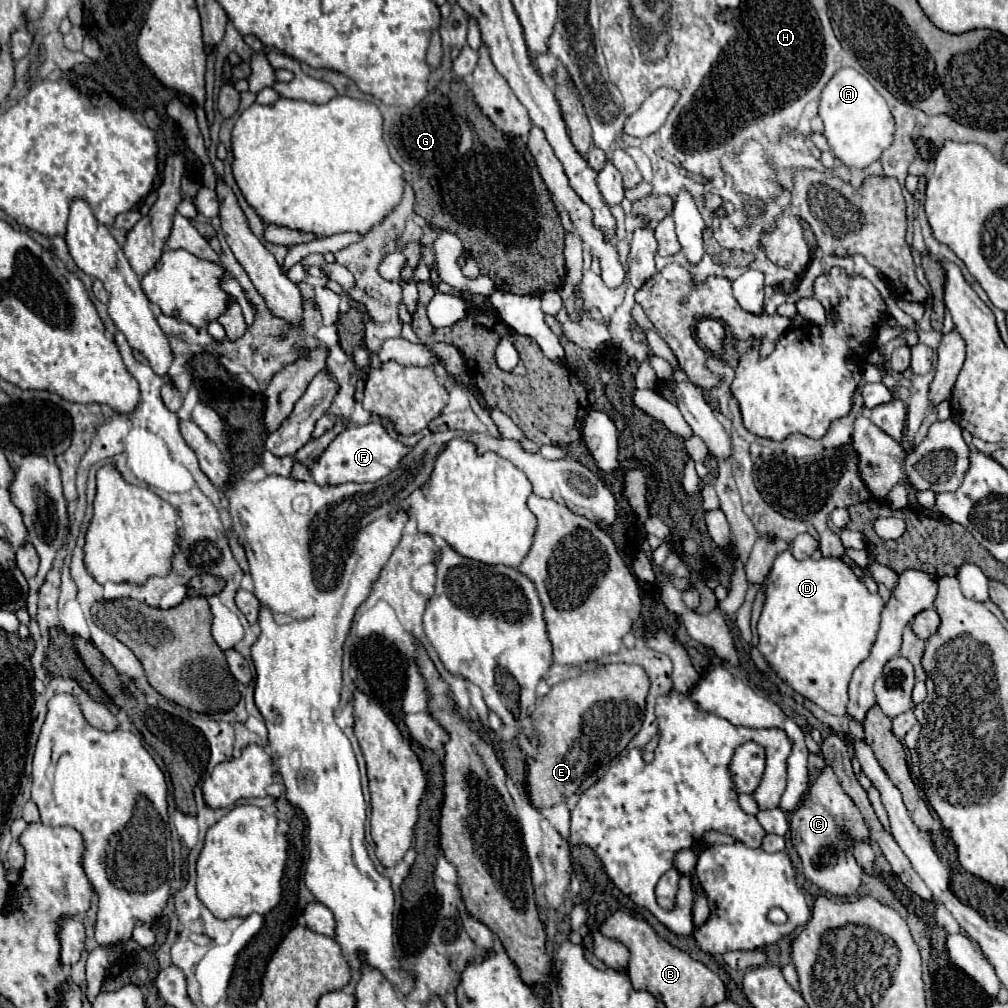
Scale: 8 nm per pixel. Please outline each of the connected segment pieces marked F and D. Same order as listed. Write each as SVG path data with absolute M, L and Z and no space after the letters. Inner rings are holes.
M381 423L349 425L341 435L337 435L323 455L311 463L311 477L317 485L341 485L341 483L375 483L387 477L401 459L407 455L407 447L389 437Z
M783 551L781 555L777 555L775 563L773 563L773 575L769 571L767 579L765 579L765 605L763 605L763 611L761 611L761 617L759 617L759 625L757 625L757 633L761 637L761 645L759 645L759 651L763 653L765 661L771 665L771 669L789 685L793 687L801 697L813 701L815 705L819 705L821 709L825 709L827 713L831 715L845 715L845 705L847 705L847 685L849 685L849 679L851 679L851 673L855 671L855 667L865 661L871 653L871 647L877 639L877 631L879 631L879 623L881 623L881 611L885 607L885 601L881 599L879 593L869 593L867 587L863 585L863 581L853 573L853 569L841 561L841 559L835 559L835 557L821 557L819 561L815 559L805 559L805 561L797 561L791 551Z

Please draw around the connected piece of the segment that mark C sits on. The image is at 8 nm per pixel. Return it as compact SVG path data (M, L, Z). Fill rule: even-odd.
M829 765L823 767L817 781L811 785L805 801L791 813L791 843L803 861L803 875L819 889L837 897L851 897L861 885L861 867L853 857L853 839L869 841L871 831L853 799L843 791L837 775Z

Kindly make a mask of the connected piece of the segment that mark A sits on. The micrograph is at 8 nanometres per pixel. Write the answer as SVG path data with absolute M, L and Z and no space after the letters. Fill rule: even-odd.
M843 67L827 83L821 93L819 117L825 123L825 137L835 157L849 169L865 169L881 159L881 153L891 147L895 121L887 107L887 101L875 91L875 87L853 67Z

